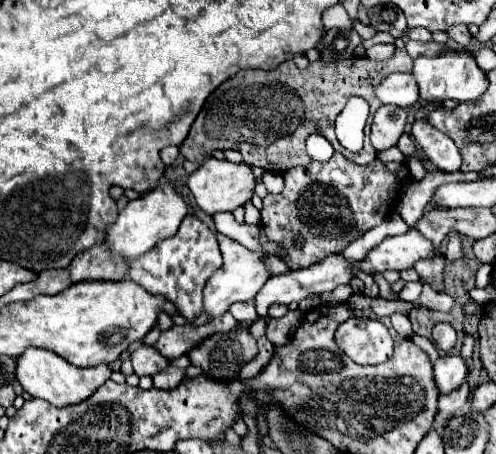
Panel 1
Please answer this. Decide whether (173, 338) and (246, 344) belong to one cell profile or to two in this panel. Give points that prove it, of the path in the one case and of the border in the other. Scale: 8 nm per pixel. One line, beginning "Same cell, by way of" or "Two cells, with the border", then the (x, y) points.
Two cells, with the border (187, 354), (198, 343), (201, 343), (202, 341), (209, 339), (212, 335), (215, 335), (216, 333), (231, 331), (235, 326), (238, 326), (239, 324)

